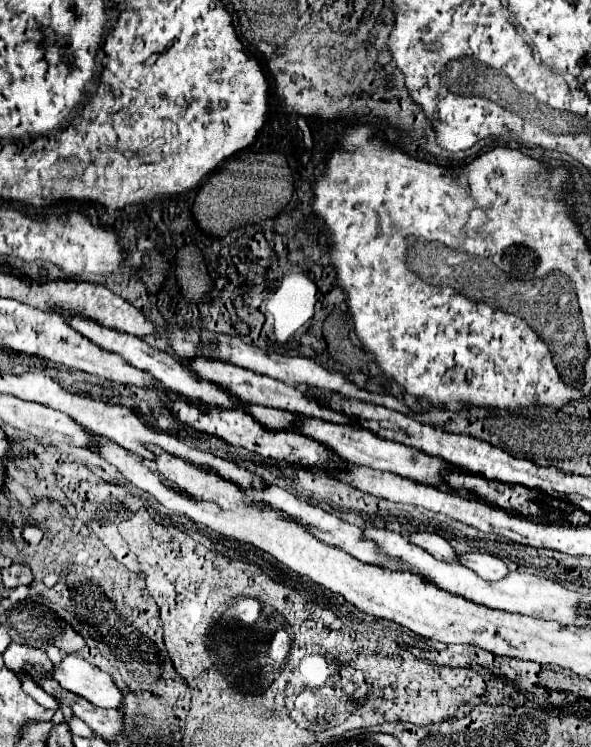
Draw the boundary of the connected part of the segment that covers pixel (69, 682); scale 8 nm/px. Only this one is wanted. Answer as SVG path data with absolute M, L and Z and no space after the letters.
M66 655L62 663L54 667L52 677L64 689L84 697L96 707L118 709L124 703L122 689L114 683L114 679L100 667L88 663L84 657Z

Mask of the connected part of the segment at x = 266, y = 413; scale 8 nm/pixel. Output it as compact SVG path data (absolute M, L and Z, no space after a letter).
M262 405L246 407L246 411L252 413L252 417L256 421L260 421L264 427L268 427L272 431L292 431L292 421L298 417L294 413L280 411L280 409L270 409L270 407L262 407Z

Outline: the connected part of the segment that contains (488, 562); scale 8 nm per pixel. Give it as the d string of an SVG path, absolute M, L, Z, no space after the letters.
M464 553L460 555L460 565L470 567L486 581L502 581L510 573L508 565L490 553Z

